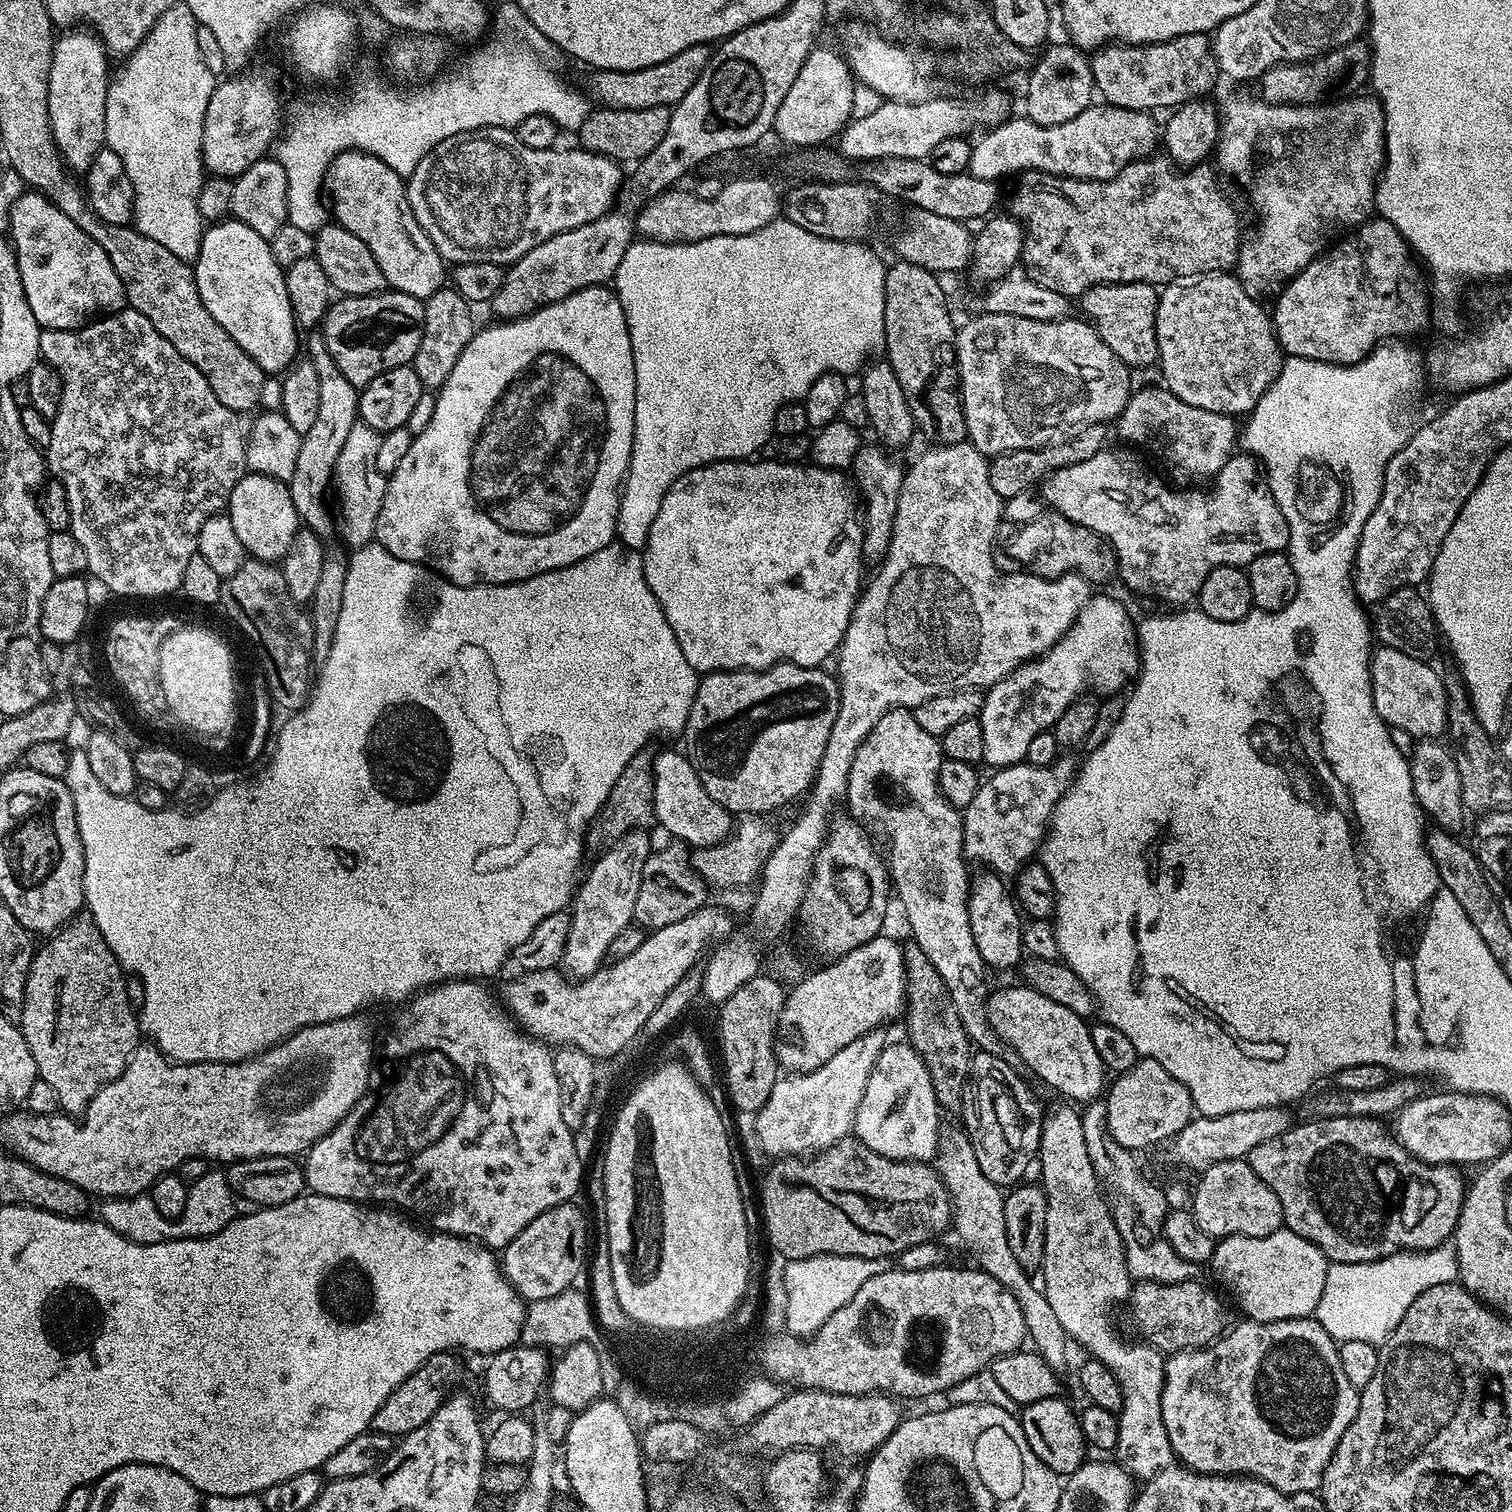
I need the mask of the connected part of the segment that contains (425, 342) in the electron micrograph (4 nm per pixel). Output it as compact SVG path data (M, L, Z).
M451 286L440 288L430 299L424 301L424 333L422 342L418 342L418 354L412 359L411 366L425 390L439 390L446 378L450 378L454 362L458 362L462 350L466 350L466 346L472 341L472 312L473 305Z

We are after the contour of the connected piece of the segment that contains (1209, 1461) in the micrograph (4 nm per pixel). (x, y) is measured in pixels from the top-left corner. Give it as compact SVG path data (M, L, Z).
M1315 1318L1258 1322L1245 1319L1237 1328L1229 1327L1226 1334L1212 1341L1207 1348L1191 1348L1188 1352L1173 1352L1164 1361L1162 1386L1162 1422L1170 1438L1170 1446L1180 1463L1207 1476L1252 1476L1283 1492L1316 1492L1322 1482L1324 1467L1330 1462L1346 1426L1358 1414L1359 1391L1350 1386L1342 1362L1338 1362L1338 1344Z

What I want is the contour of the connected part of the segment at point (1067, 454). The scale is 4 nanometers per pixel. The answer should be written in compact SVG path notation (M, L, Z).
M1095 424L1086 426L1078 435L1069 436L1066 440L1058 440L1048 445L1047 448L1003 452L1000 456L993 456L988 465L990 482L993 483L994 490L998 490L1001 498L1007 498L1019 492L1027 492L1059 468L1078 466L1078 462L1086 462L1086 458L1094 458L1094 454L1105 451L1107 444L1104 443L1108 440L1107 431L1109 432L1109 429L1105 425Z

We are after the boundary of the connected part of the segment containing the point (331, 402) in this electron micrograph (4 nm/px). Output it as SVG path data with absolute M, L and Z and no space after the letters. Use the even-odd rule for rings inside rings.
M312 330L307 333L306 352L308 359L317 371L318 382L321 383L320 402L316 420L309 430L301 435L297 465L294 474L288 481L291 498L294 501L301 523L313 531L319 538L326 540L336 528L332 513L326 508L326 498L330 496L329 484L333 481L334 471L338 460L338 451L346 442L351 427L358 422L359 389L342 374L333 356L329 354L325 344L323 331Z

